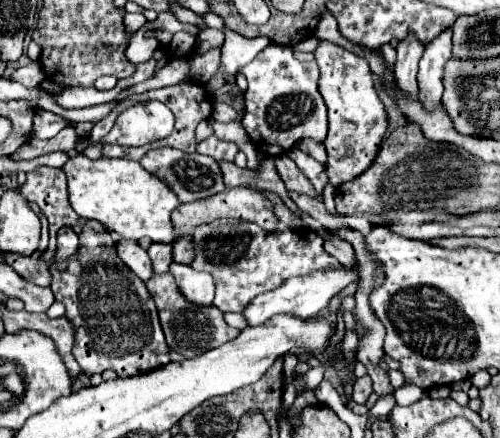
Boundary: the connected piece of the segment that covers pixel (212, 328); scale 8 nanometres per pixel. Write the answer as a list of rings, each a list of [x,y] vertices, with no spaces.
[[[161,273],[161,275],[155,275],[149,283],[147,283],[147,289],[151,293],[151,297],[155,299],[155,305],[161,313],[161,317],[167,317],[167,315],[173,315],[173,319],[161,319],[161,327],[163,327],[163,333],[167,337],[167,345],[171,349],[171,353],[177,353],[177,355],[183,355],[183,357],[195,357],[197,353],[205,353],[209,349],[215,349],[223,343],[227,343],[229,339],[235,339],[241,331],[237,329],[231,329],[225,319],[223,319],[223,313],[215,307],[215,305],[195,305],[191,301],[187,301],[173,275],[171,273]]]

